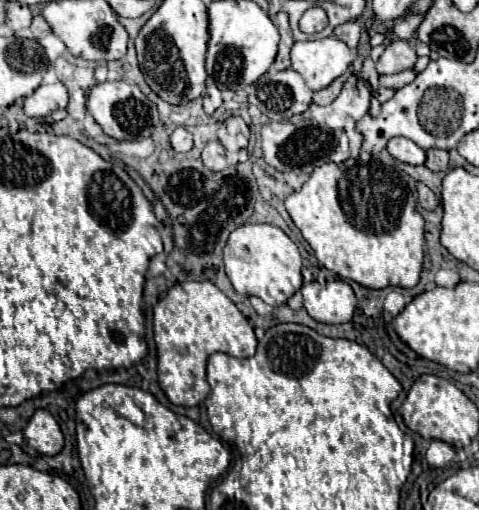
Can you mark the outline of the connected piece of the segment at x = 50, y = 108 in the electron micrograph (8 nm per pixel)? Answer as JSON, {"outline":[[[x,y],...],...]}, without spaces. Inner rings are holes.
{"outline":[[[62,82],[40,84],[28,98],[24,98],[24,112],[28,116],[48,116],[58,108],[66,108],[68,92]]]}

